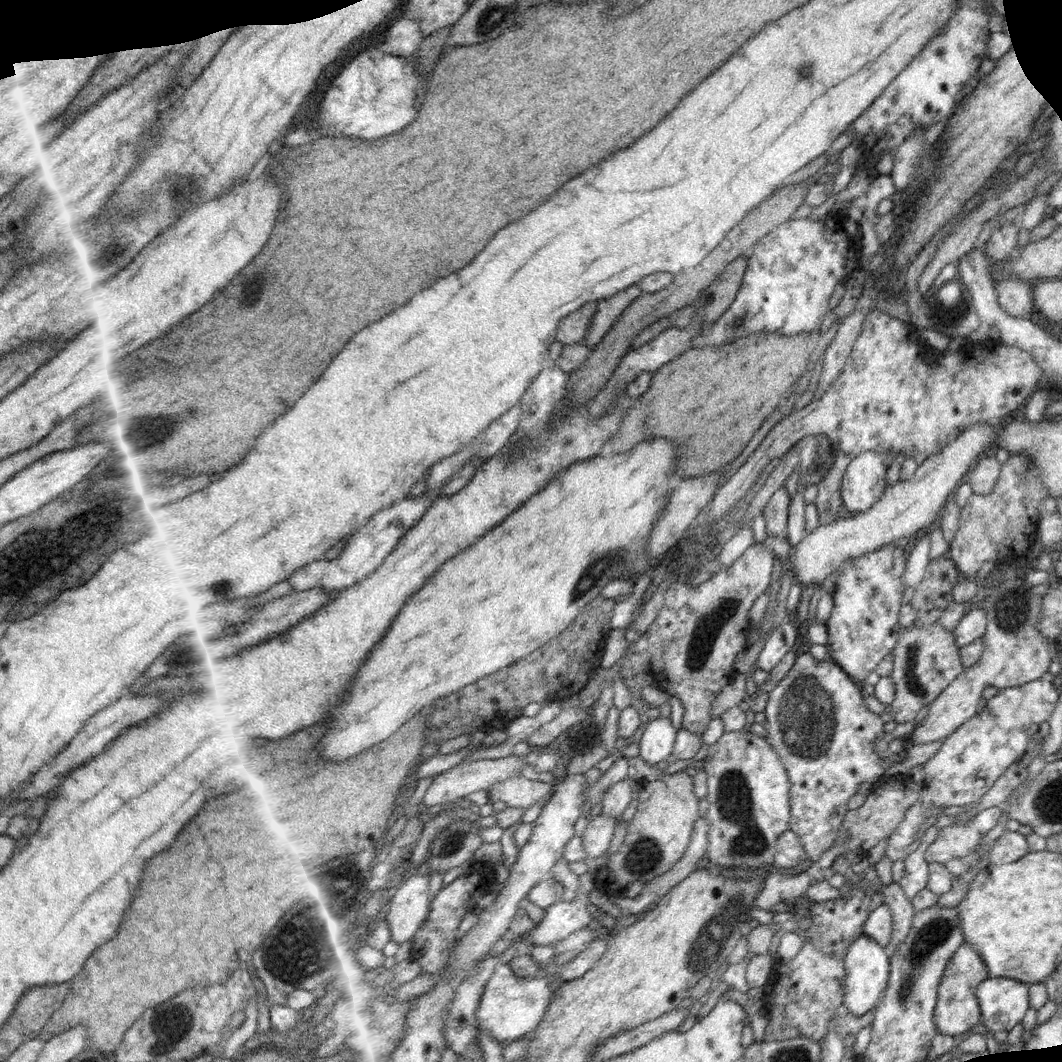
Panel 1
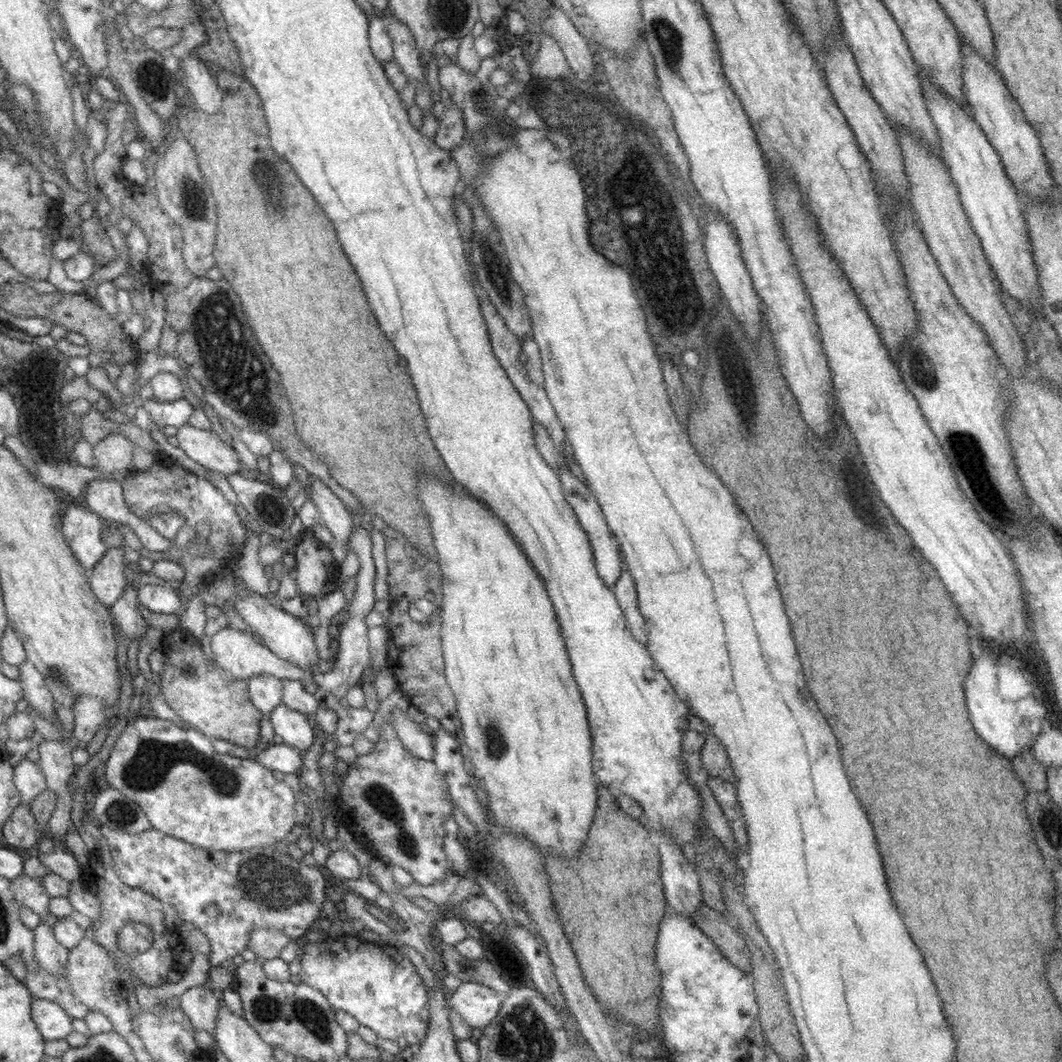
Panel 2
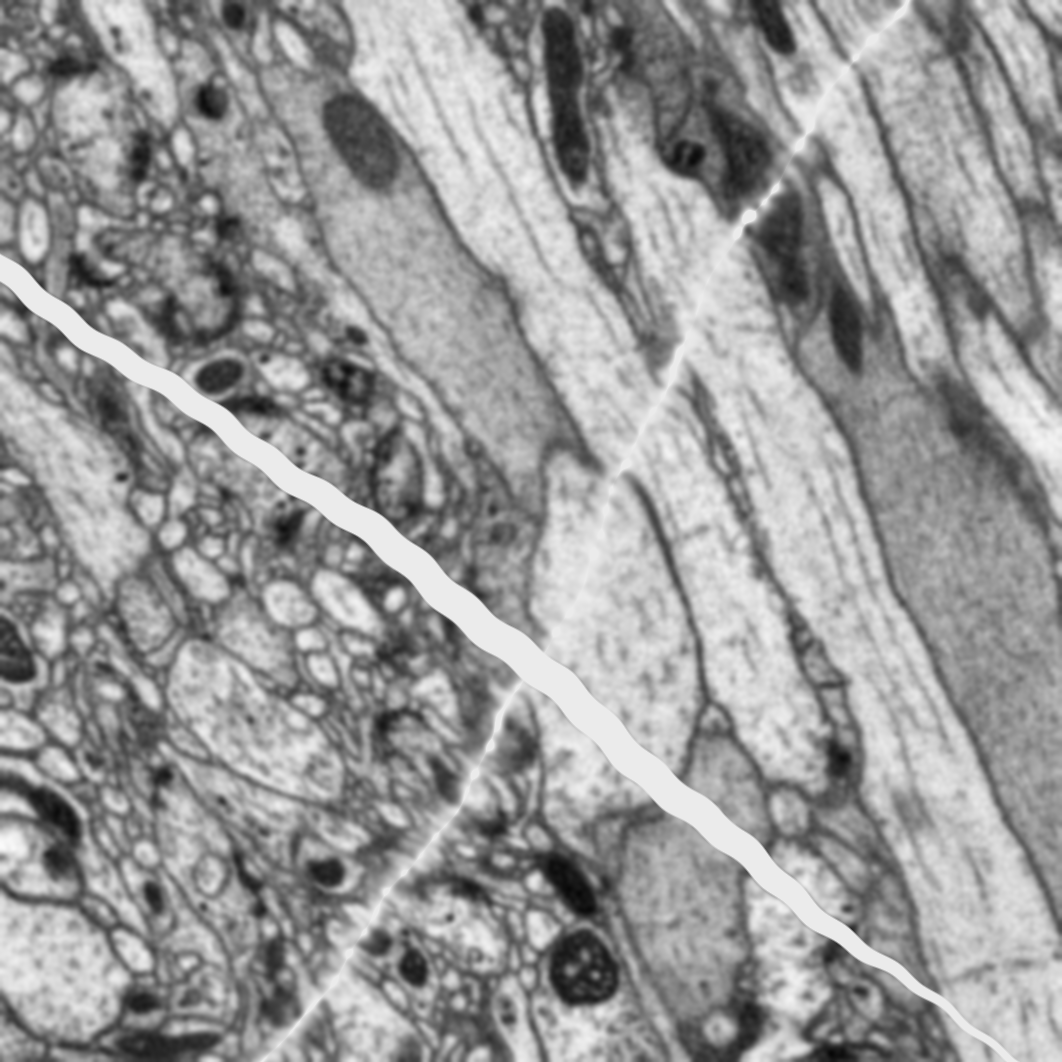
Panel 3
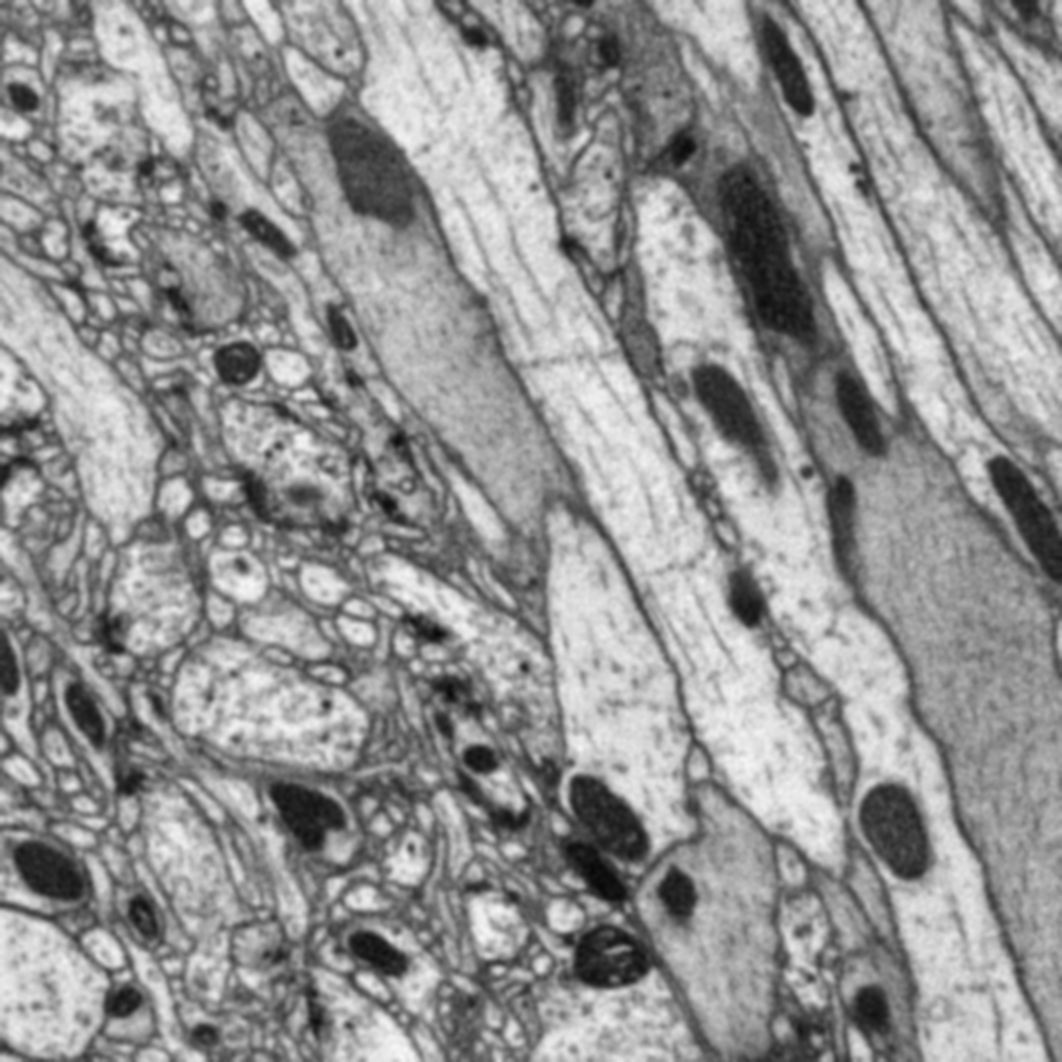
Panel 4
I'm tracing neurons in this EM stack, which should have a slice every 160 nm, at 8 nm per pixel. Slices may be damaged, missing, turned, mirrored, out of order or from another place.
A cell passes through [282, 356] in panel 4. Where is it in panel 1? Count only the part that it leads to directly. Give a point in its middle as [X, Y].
[408, 906]

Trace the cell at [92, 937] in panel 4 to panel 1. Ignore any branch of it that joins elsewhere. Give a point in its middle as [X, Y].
[1012, 846]

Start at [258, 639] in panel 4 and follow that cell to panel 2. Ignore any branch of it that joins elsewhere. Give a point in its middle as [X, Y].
[211, 701]

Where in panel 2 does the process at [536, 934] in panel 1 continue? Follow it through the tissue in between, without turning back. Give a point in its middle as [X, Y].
[157, 599]

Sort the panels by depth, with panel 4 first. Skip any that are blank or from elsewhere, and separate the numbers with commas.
4, 3, 2, 1

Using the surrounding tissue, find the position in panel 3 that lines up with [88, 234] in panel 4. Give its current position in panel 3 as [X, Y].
[70, 248]

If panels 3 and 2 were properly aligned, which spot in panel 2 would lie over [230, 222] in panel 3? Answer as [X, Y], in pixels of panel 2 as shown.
[146, 286]

